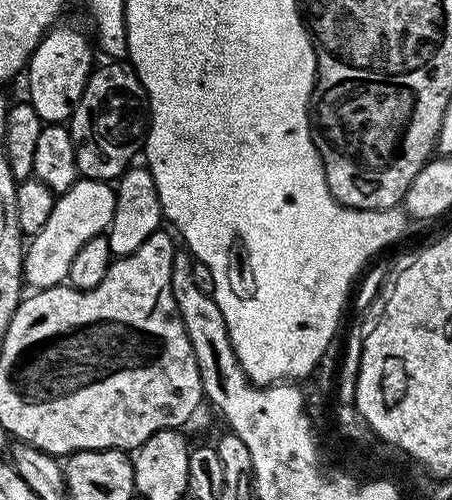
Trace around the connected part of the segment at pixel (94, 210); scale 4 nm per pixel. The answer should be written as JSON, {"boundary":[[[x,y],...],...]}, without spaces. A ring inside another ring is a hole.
{"boundary":[[[78,177],[76,184],[68,192],[60,195],[47,216],[47,224],[39,228],[37,234],[28,239],[23,254],[23,282],[34,291],[60,286],[69,277],[71,260],[75,252],[87,244],[87,240],[104,235],[113,223],[113,213],[117,203],[116,189],[110,183],[97,182],[93,178]]]}

